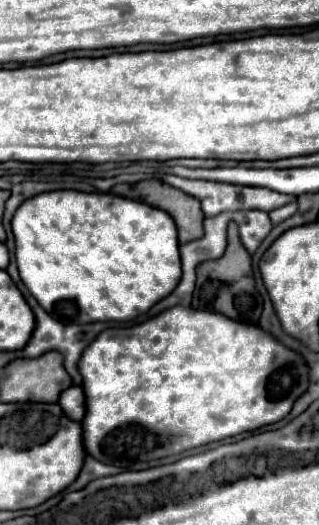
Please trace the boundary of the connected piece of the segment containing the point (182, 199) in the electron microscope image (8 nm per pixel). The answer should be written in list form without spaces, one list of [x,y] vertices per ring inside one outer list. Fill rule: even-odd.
[[[142,181],[132,185],[132,189],[140,191],[142,201],[150,203],[152,207],[160,207],[172,215],[178,227],[178,241],[180,245],[200,239],[204,235],[202,231],[202,221],[204,213],[200,209],[198,199],[190,197],[188,193],[182,193],[180,189],[170,189],[160,181],[160,191],[156,181]]]

